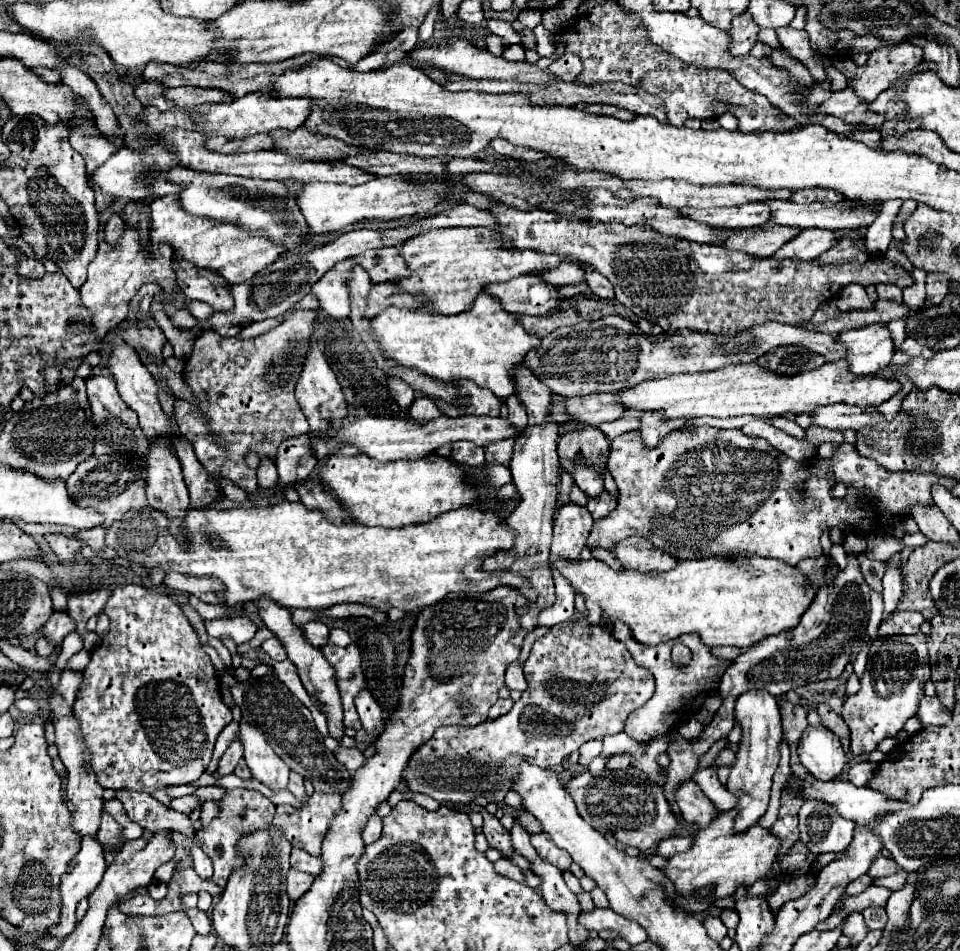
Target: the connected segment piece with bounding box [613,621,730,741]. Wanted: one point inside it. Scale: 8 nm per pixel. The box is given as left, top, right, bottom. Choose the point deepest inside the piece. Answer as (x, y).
(679, 693)

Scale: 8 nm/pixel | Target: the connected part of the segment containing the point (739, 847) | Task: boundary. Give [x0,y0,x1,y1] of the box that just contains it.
[664,809,780,913]

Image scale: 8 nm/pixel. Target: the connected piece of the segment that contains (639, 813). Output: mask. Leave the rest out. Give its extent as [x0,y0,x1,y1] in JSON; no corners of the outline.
[566,767,696,851]

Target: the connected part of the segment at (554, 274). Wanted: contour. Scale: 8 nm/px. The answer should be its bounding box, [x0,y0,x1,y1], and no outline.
[542,261,584,285]

